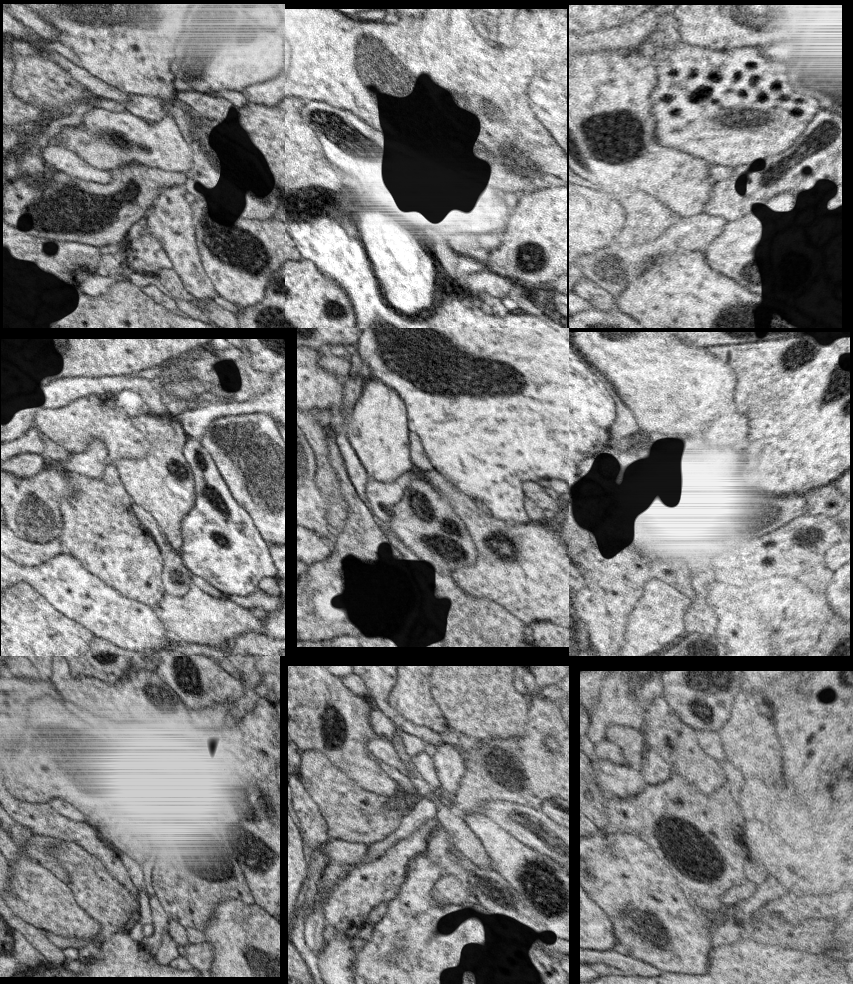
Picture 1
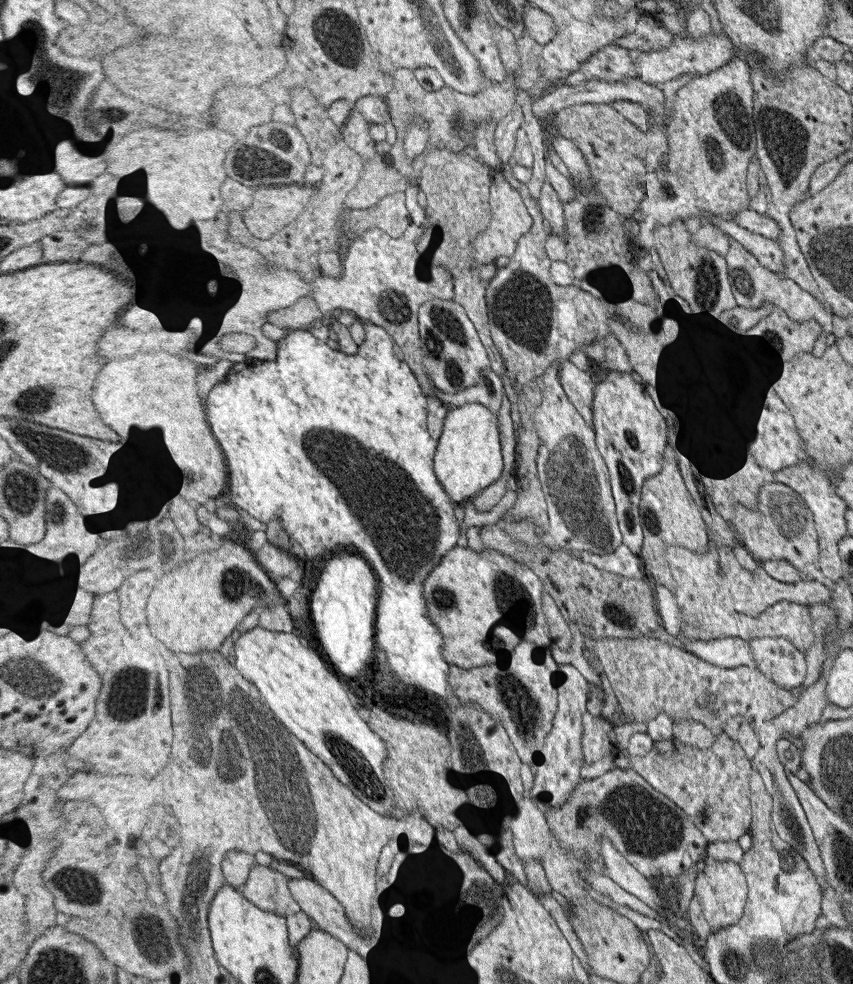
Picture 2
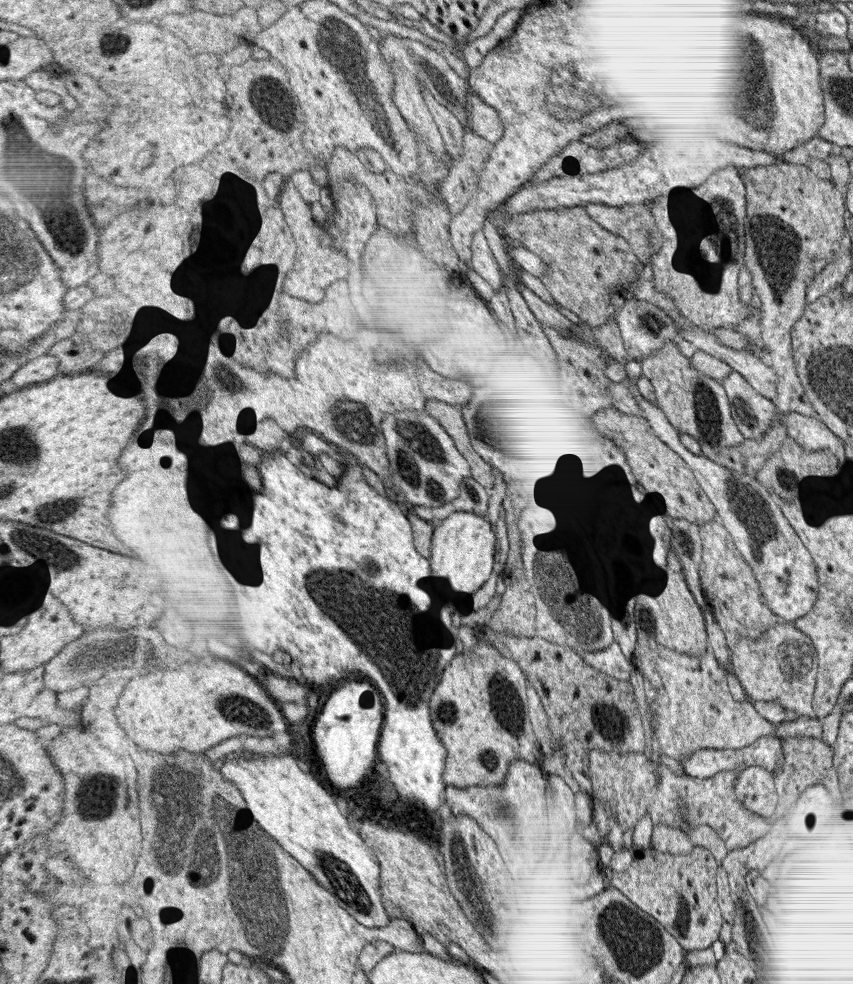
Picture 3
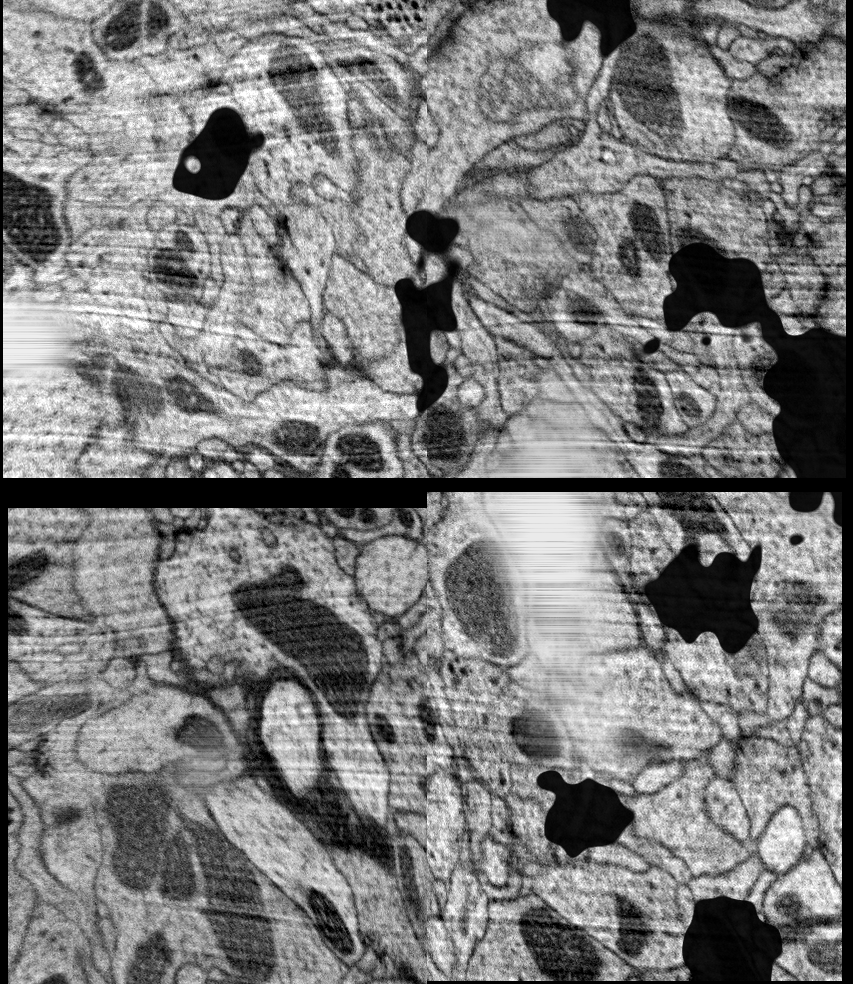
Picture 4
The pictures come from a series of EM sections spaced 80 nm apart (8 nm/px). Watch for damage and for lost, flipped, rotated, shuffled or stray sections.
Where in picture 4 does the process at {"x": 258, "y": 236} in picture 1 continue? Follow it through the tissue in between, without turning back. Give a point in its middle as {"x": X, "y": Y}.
{"x": 439, "y": 822}

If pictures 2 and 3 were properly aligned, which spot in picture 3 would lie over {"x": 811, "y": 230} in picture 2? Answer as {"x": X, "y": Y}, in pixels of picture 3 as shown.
{"x": 811, "y": 354}

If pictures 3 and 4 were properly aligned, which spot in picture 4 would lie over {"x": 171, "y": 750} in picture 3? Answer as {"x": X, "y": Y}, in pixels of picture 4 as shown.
{"x": 131, "y": 778}

